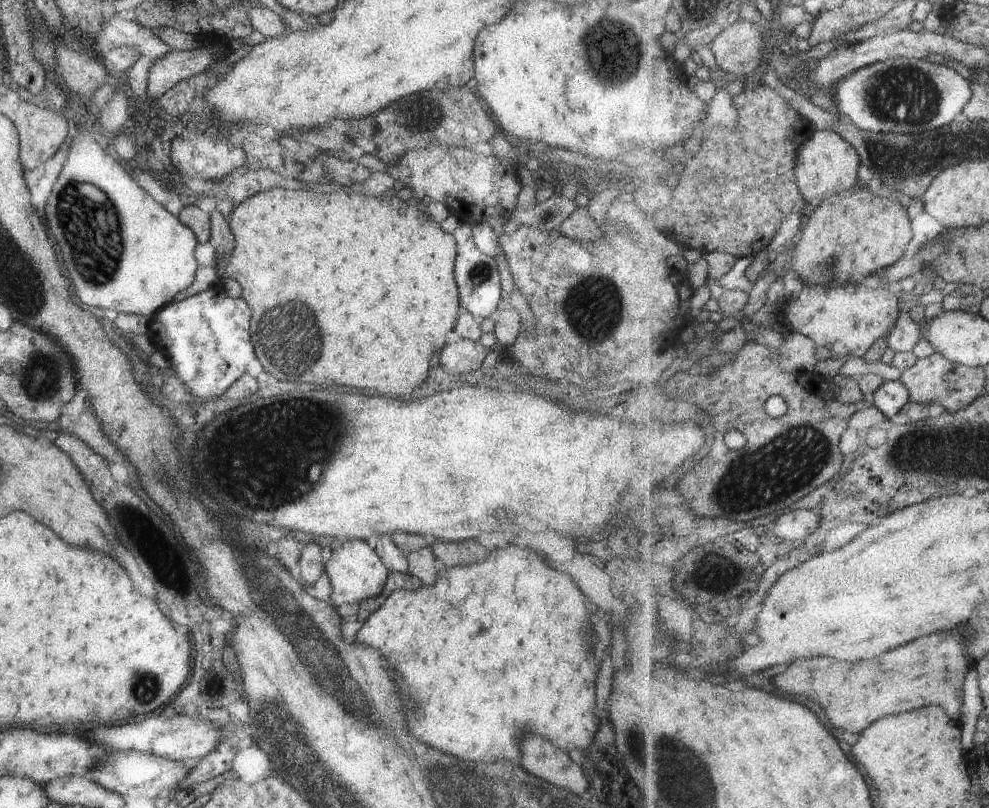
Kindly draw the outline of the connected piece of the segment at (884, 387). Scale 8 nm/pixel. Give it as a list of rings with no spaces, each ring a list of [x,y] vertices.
[[[885,381],[874,394],[871,404],[875,405],[887,419],[895,418],[903,407],[912,400],[910,390],[903,381]]]

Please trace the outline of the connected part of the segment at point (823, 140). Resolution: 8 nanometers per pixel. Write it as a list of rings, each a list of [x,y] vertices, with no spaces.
[[[815,131],[814,135],[802,146],[796,161],[796,176],[798,186],[808,203],[818,204],[827,196],[849,193],[860,185],[860,167],[862,166],[859,153],[855,147],[839,133],[831,131]]]

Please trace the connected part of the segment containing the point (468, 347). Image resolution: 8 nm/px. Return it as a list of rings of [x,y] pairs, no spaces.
[[[460,338],[458,341],[446,343],[440,350],[437,354],[438,365],[455,375],[468,374],[479,369],[487,351],[478,340]]]

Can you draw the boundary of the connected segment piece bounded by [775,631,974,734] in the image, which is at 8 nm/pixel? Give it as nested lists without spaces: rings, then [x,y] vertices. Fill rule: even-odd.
[[[953,631],[920,638],[877,660],[855,664],[839,662],[835,658],[797,660],[775,678],[775,684],[785,694],[815,698],[825,708],[833,726],[859,734],[883,716],[909,712],[927,704],[939,704],[954,721],[959,722],[964,705],[965,677],[973,665],[965,656],[963,638]]]

